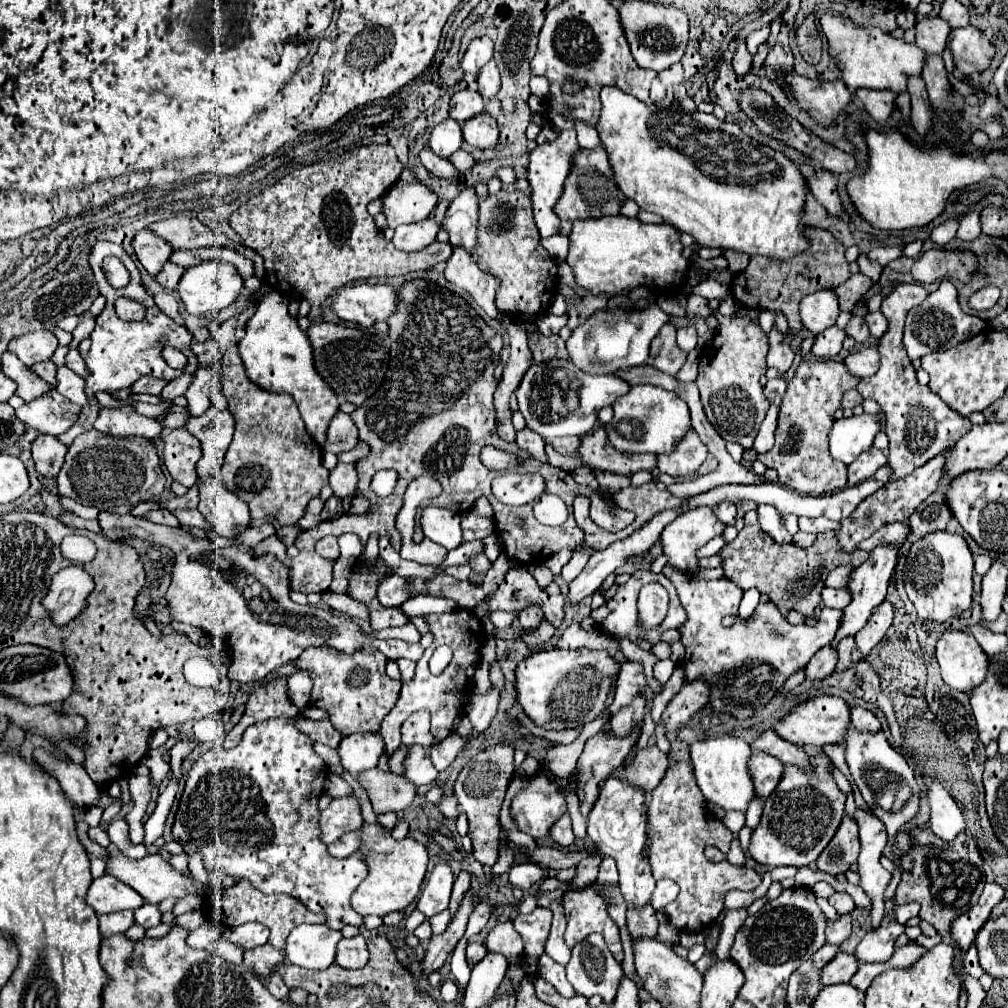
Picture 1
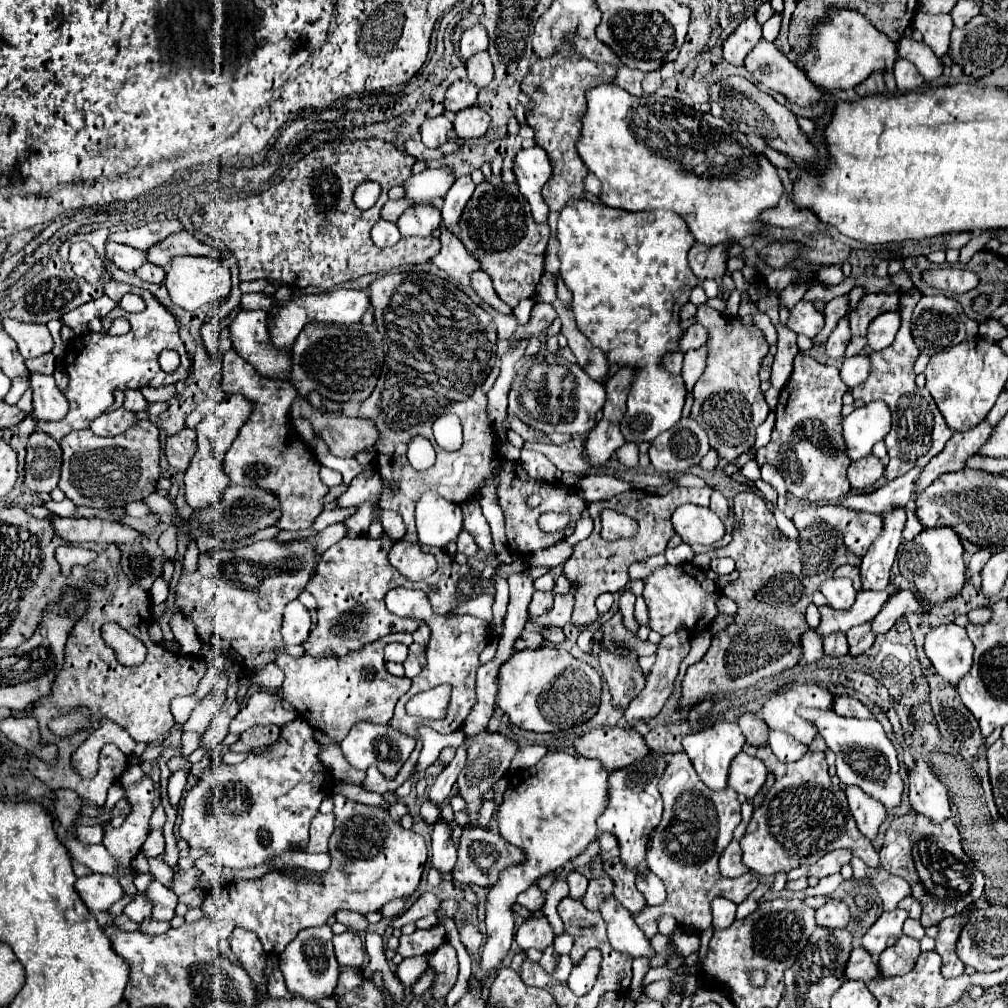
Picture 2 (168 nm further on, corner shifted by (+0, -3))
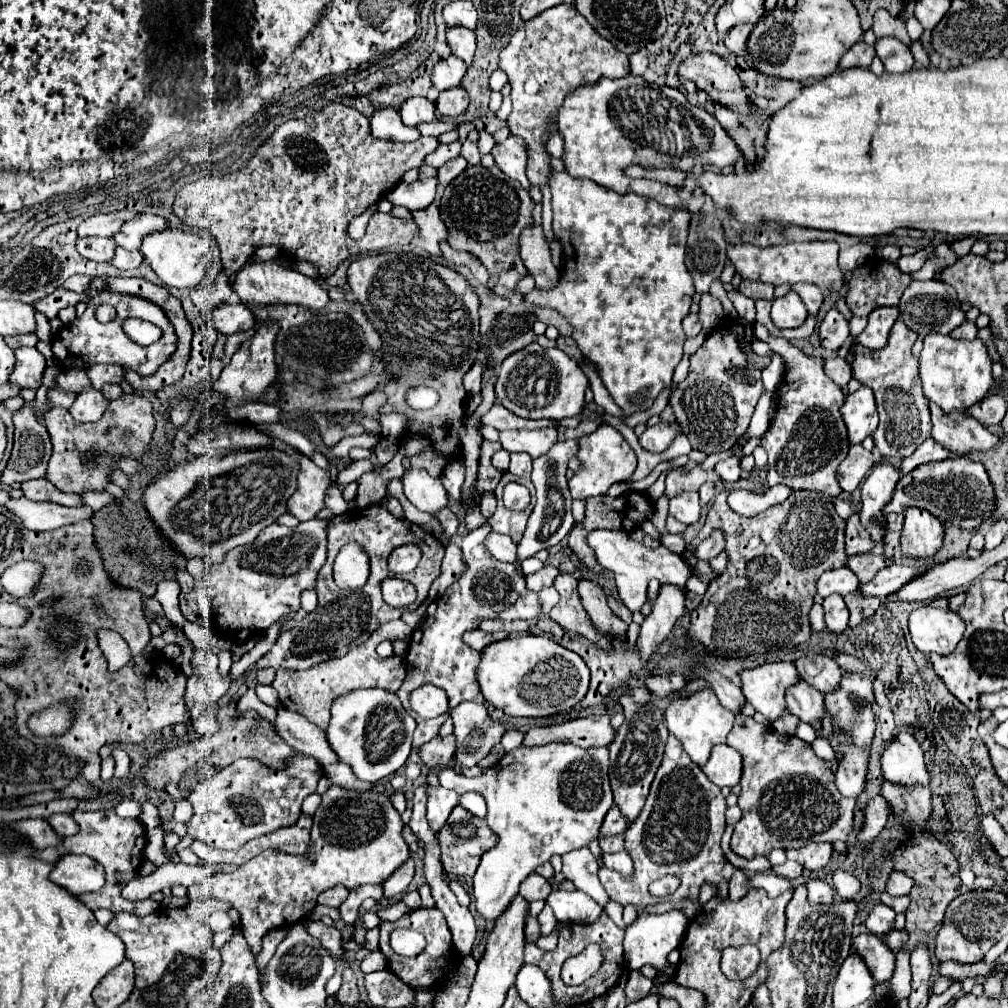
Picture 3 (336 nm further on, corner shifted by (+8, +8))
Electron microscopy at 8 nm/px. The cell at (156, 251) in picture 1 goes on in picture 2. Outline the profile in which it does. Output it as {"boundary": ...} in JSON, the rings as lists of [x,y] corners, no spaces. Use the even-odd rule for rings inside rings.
{"boundary":[[[106,243],[106,259],[110,259],[122,271],[134,271],[146,261],[146,253],[120,243]]]}

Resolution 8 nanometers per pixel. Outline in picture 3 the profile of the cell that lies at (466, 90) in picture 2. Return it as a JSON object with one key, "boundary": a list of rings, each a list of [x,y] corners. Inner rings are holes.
{"boundary":[[[452,54],[444,60],[440,60],[432,70],[432,86],[440,92],[456,88],[462,84],[462,78],[466,74],[466,64],[460,58],[454,58]]]}

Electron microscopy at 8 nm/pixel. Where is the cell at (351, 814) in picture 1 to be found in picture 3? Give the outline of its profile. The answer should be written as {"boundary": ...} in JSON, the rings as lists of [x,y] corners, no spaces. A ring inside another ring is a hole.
{"boundary":[[[302,814],[294,826],[254,838],[240,850],[224,850],[224,862],[242,864],[264,850],[282,850],[286,854],[306,854],[310,846],[310,828],[312,828],[312,816]]]}

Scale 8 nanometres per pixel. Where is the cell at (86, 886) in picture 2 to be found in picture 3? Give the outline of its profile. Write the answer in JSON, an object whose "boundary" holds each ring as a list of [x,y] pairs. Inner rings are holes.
{"boundary":[[[64,854],[54,870],[50,872],[52,882],[66,888],[74,896],[96,892],[104,886],[104,870],[98,862],[94,862],[88,856],[76,856],[76,854]]]}

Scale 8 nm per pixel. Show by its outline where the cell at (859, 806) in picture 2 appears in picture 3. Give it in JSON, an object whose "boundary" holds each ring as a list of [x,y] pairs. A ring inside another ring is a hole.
{"boundary":[[[844,674],[840,690],[836,690],[834,694],[826,694],[824,698],[826,698],[826,706],[830,706],[830,718],[826,718],[826,722],[822,724],[824,728],[818,732],[818,736],[826,736],[836,752],[842,750],[842,754],[846,754],[846,762],[842,762],[842,766],[838,766],[836,772],[836,786],[842,796],[858,798],[866,790],[866,774],[868,774],[866,764],[876,728],[874,712],[872,712],[872,702],[874,702],[872,682],[860,674]],[[842,730],[846,730],[846,736],[838,736]]]}

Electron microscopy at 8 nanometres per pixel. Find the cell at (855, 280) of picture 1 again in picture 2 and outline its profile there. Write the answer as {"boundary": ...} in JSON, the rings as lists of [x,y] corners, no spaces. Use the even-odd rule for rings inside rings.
{"boundary":[[[842,295],[842,297],[836,297],[832,299],[830,303],[826,303],[826,309],[824,309],[824,317],[826,317],[826,325],[822,329],[822,333],[814,339],[816,345],[824,343],[828,339],[828,335],[834,331],[836,323],[848,313],[848,295]]]}

